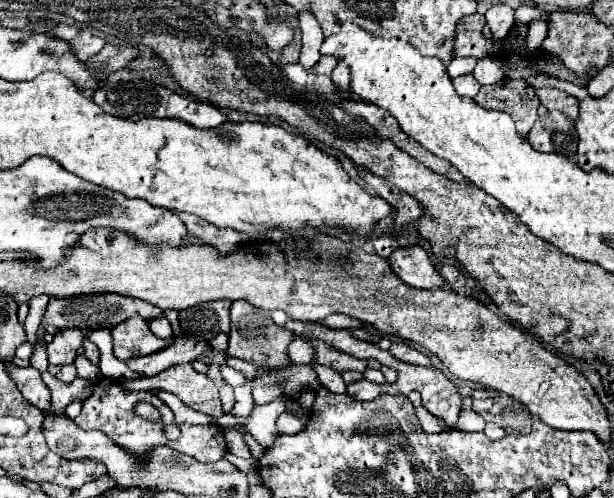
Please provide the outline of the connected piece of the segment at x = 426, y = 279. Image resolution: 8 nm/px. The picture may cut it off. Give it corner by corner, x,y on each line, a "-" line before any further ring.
421,246
397,248
389,256
393,272
413,288
443,288
447,280
435,268
435,262
429,260
429,254

